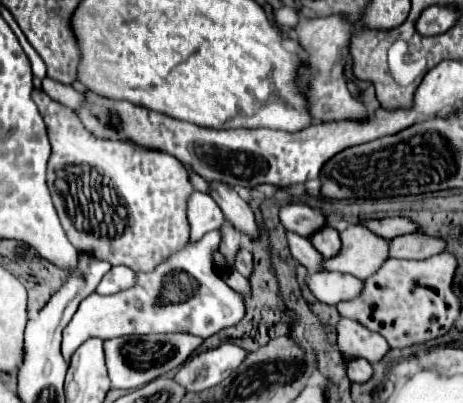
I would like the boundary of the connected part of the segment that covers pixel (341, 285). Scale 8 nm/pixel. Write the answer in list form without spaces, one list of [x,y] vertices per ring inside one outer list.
[[[328,271],[308,273],[306,285],[312,291],[312,295],[326,305],[336,305],[340,301],[354,299],[354,295],[358,295],[358,291],[362,289],[360,279],[352,275],[328,273]]]

